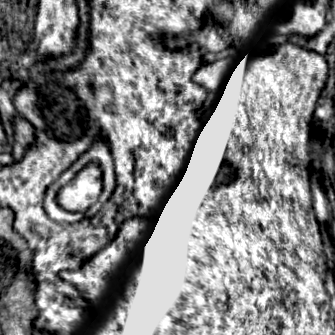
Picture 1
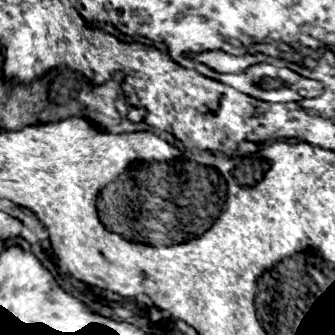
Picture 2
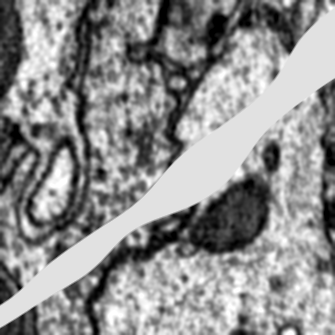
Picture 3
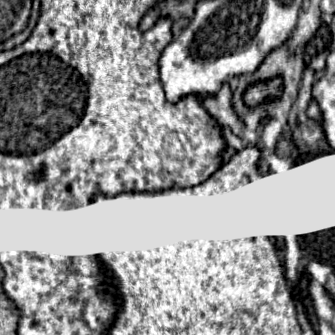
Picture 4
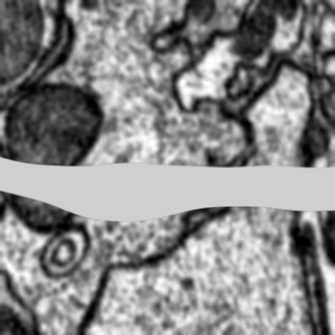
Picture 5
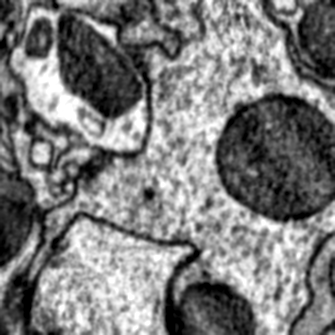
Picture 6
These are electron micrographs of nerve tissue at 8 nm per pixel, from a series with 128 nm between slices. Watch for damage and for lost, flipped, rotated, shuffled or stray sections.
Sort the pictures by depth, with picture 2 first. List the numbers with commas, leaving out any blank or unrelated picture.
2, 3, 1, 5, 4, 6

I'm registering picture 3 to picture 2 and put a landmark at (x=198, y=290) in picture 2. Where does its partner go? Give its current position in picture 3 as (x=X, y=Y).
(x=306, y=279)

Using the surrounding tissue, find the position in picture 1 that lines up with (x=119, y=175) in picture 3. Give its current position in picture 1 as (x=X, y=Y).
(x=141, y=156)

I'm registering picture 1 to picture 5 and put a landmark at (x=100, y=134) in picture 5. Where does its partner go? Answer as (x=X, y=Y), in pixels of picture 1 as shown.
(x=115, y=139)

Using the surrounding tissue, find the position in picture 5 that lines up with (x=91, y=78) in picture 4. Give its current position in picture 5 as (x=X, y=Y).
(x=114, y=96)

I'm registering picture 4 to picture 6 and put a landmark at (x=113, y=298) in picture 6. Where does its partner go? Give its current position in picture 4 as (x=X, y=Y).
(x=196, y=310)

